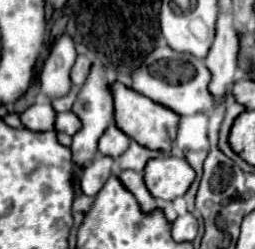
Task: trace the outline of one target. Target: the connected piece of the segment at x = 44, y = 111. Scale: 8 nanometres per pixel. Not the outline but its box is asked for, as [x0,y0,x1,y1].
[21,103,55,131]

